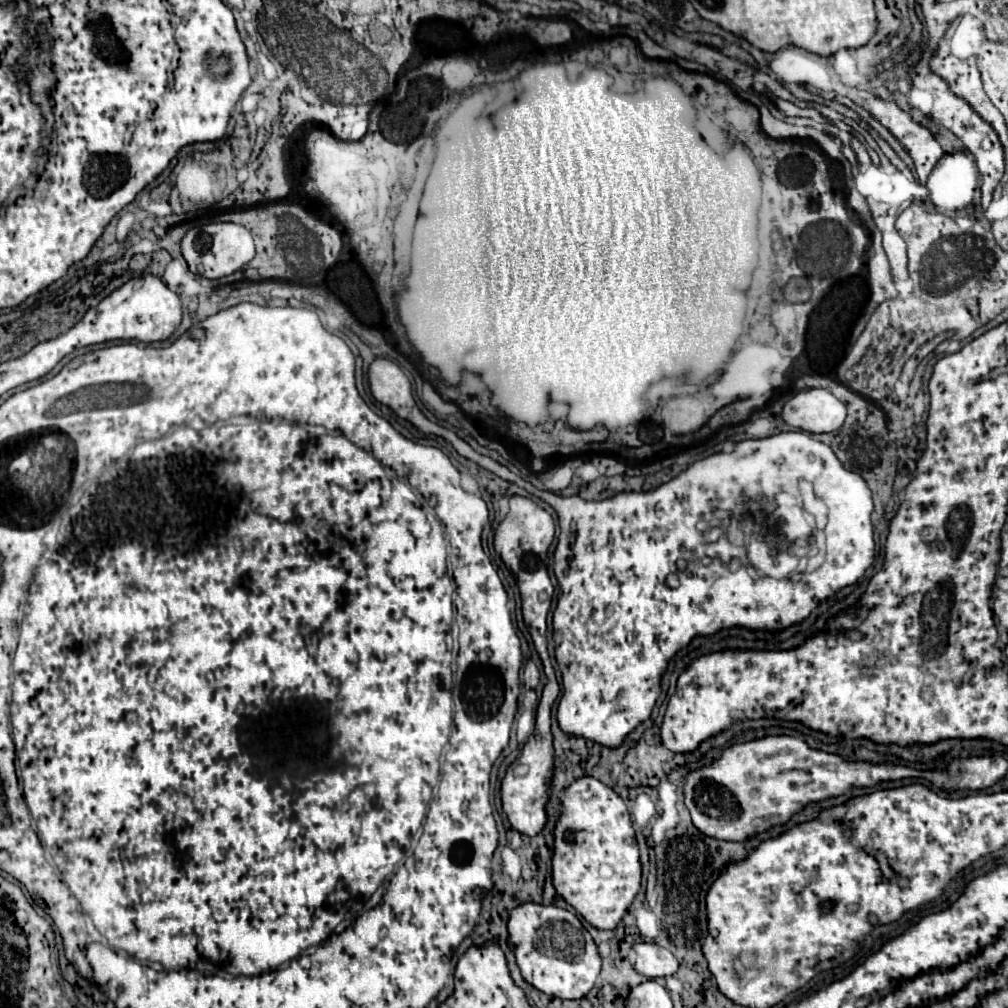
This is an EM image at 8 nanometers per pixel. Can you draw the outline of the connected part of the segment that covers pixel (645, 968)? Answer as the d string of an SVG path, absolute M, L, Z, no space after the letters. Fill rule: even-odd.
M653 942L633 944L633 950L637 952L637 960L633 962L633 968L637 968L637 972L647 978L671 976L679 966L675 956L667 948L661 948Z

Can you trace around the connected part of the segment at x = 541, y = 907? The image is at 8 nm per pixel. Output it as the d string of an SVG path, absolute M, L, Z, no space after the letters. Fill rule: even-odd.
M525 902L509 912L507 932L521 976L539 992L565 1000L577 1000L593 988L601 970L601 958L591 934L573 912L559 906Z

